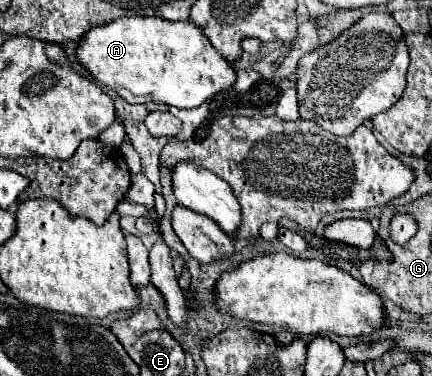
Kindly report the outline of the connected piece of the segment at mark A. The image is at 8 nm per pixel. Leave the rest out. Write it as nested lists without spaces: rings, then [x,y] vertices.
[[[122,16],[100,28],[92,28],[80,40],[76,56],[80,64],[86,66],[100,84],[118,90],[120,96],[130,104],[164,102],[176,108],[196,108],[210,96],[230,88],[236,82],[236,72],[232,64],[210,44],[210,40],[200,32],[196,24],[182,20],[170,22],[164,18],[148,16]]]

